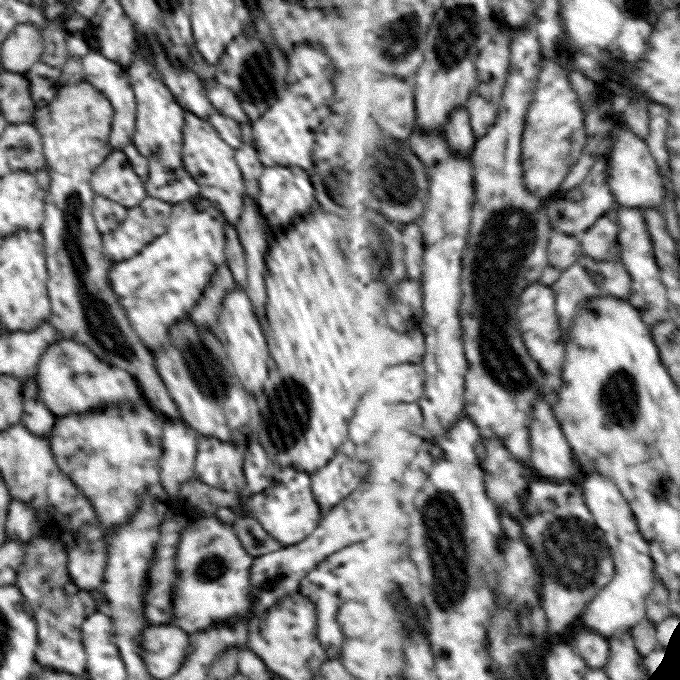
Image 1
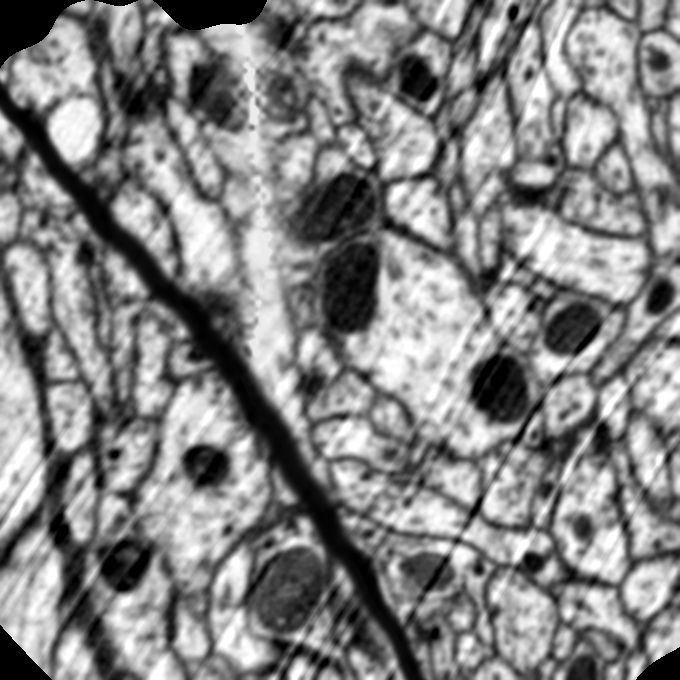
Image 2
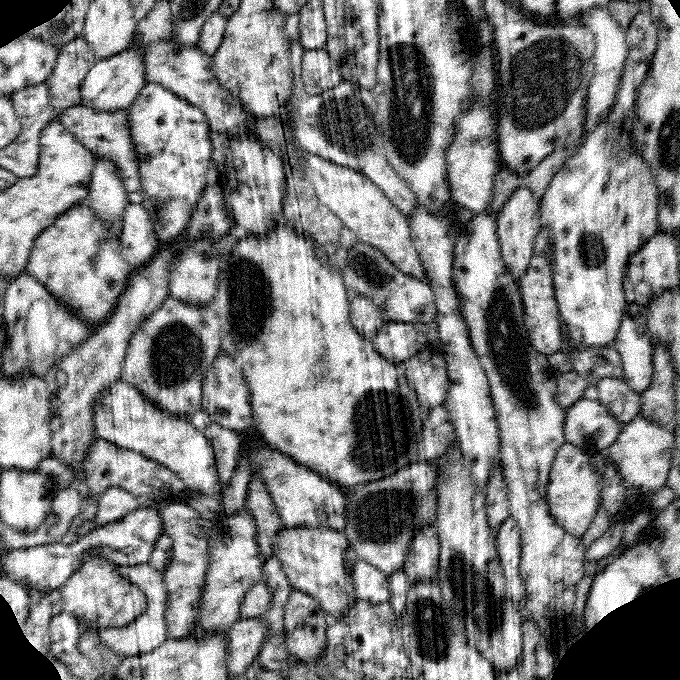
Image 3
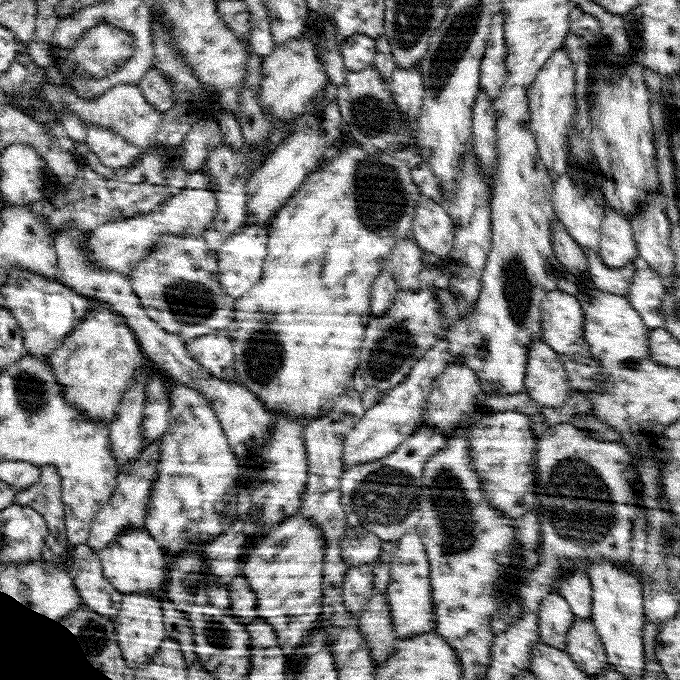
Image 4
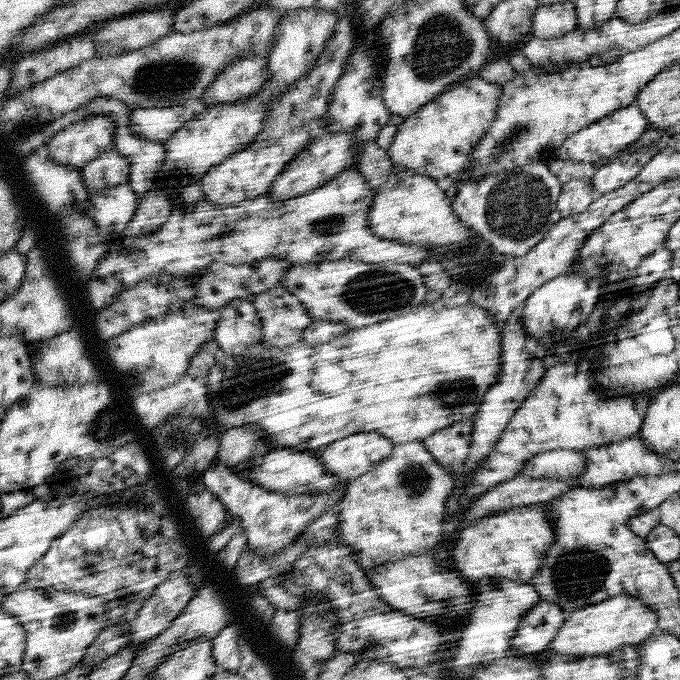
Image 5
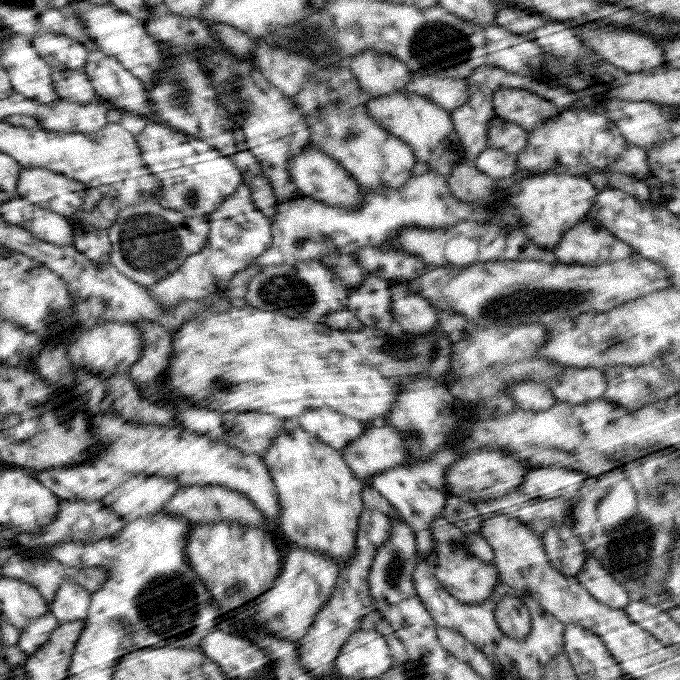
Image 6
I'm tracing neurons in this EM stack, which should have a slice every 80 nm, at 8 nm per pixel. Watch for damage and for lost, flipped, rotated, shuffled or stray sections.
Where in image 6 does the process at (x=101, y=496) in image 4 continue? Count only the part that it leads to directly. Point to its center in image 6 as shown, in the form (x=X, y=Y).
(x=151, y=603)

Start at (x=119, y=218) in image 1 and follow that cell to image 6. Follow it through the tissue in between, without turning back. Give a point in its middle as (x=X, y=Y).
(x=518, y=665)

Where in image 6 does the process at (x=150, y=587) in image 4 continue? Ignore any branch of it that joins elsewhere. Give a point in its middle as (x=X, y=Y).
(x=17, y=501)

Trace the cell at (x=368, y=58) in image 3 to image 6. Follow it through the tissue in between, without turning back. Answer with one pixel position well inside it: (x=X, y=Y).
(x=48, y=189)

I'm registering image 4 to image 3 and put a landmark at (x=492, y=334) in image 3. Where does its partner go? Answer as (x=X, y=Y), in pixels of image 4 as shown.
(x=508, y=293)

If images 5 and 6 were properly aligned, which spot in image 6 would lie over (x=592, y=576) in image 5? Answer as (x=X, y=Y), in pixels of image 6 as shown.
(x=162, y=618)

